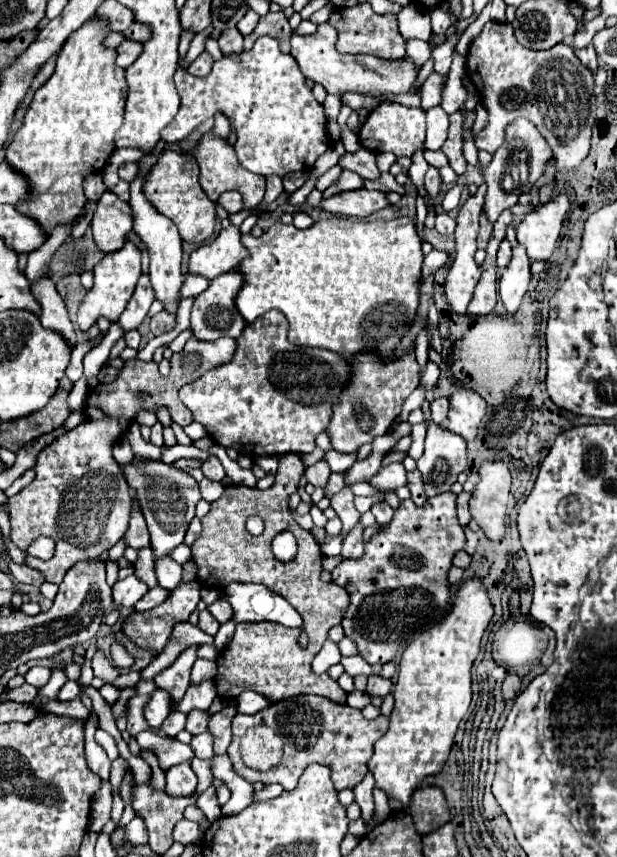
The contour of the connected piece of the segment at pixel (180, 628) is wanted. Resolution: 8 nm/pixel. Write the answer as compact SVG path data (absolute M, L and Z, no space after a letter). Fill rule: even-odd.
M190 622L174 624L174 630L170 634L166 648L158 654L158 658L148 668L142 670L142 678L154 678L158 672L172 666L172 662L182 654L182 650L198 644L214 644L214 638L204 634L198 626L192 626Z

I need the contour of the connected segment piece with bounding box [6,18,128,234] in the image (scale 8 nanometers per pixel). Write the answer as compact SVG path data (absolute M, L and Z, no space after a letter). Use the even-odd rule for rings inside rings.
M100 18L88 20L80 30L70 34L68 42L60 52L52 78L40 90L36 90L34 100L24 116L22 128L18 128L18 132L6 148L6 162L16 172L20 172L30 186L30 194L16 204L16 210L28 214L30 218L36 218L36 222L44 226L46 234L52 234L52 230L58 224L70 224L74 218L82 214L82 208L86 204L82 188L84 178L88 174L102 172L108 156L114 152L114 132L122 126L124 98L128 86L124 82L124 70L118 68L114 62L116 50L108 50L102 44L106 36L108 28L106 22Z

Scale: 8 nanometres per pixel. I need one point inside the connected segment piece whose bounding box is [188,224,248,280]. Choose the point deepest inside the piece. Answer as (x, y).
(221, 255)

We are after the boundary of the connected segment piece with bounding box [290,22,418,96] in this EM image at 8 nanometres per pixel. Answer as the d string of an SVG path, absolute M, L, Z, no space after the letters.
M328 22L318 26L318 32L312 36L300 36L292 34L292 56L296 58L302 74L316 84L322 84L328 94L346 94L346 92L358 92L358 94L404 94L410 92L414 86L414 80L418 76L418 68L410 58L402 58L396 62L382 60L376 56L346 56L336 52L336 28Z

